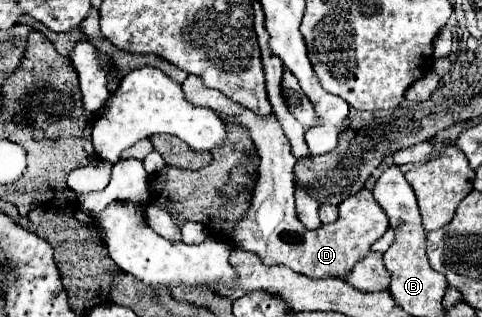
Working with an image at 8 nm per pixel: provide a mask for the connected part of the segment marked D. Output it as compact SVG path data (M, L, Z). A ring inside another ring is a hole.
M189 76L183 82L183 90L189 102L215 110L223 122L237 122L245 126L261 158L259 182L255 186L251 206L243 216L243 220L235 224L235 232L233 232L235 248L257 254L261 262L267 266L283 264L295 270L297 274L303 274L313 280L315 278L343 280L353 270L353 266L369 254L371 244L387 232L389 220L385 218L385 212L377 206L371 190L367 188L359 190L357 194L349 196L339 204L339 218L333 224L307 230L295 214L295 202L293 202L295 158L289 150L289 140L285 138L281 124L277 122L277 116L271 114L269 118L257 118L251 110L245 110L243 106L237 106L233 100L225 98L219 90L207 88L199 76Z

